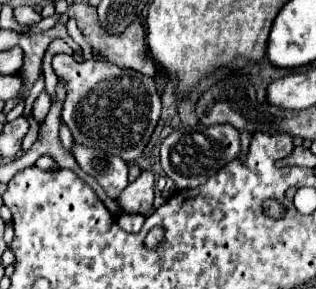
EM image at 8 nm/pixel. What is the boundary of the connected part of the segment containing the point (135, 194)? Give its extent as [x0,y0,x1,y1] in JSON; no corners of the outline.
[118,169,154,213]

